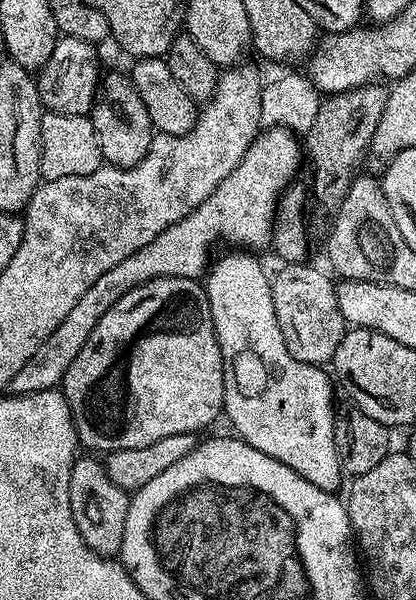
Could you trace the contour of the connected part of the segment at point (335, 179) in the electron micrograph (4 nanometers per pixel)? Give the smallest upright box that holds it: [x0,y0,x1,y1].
[303,84,390,208]

